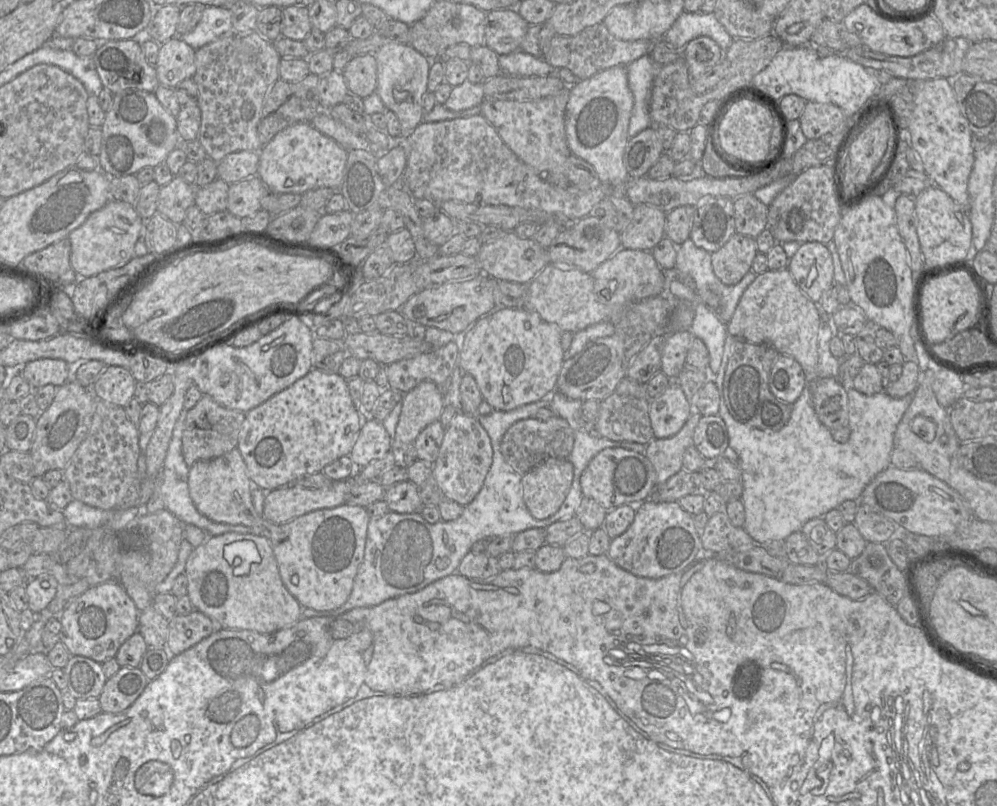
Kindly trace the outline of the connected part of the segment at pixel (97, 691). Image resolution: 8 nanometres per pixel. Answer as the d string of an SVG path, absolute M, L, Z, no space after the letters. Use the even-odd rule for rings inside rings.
M71 656L63 670L67 689L76 699L99 698L108 680L102 663L85 656Z

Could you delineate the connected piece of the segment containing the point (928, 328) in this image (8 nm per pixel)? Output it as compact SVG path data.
M964 270L930 280L923 290L922 307L925 335L933 351L934 345L949 341L958 333L977 326L978 293L969 274Z

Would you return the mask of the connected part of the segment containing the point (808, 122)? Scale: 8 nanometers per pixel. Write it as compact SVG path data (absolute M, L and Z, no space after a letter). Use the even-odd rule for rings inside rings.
M807 102L799 121L808 140L818 139L840 126L844 121L844 113L831 103Z

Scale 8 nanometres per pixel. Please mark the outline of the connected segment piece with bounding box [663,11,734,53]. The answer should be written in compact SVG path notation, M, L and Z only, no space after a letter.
M684 11L663 37L675 49L682 50L691 40L706 36L713 39L725 53L734 39L728 34L714 13Z

